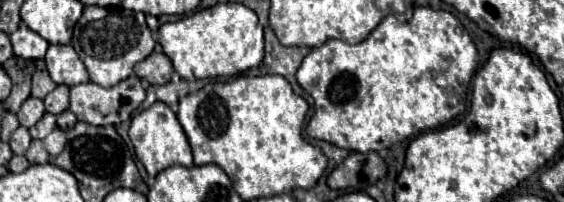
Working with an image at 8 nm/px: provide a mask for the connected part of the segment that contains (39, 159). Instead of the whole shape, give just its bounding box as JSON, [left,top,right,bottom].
[26,140,50,164]

